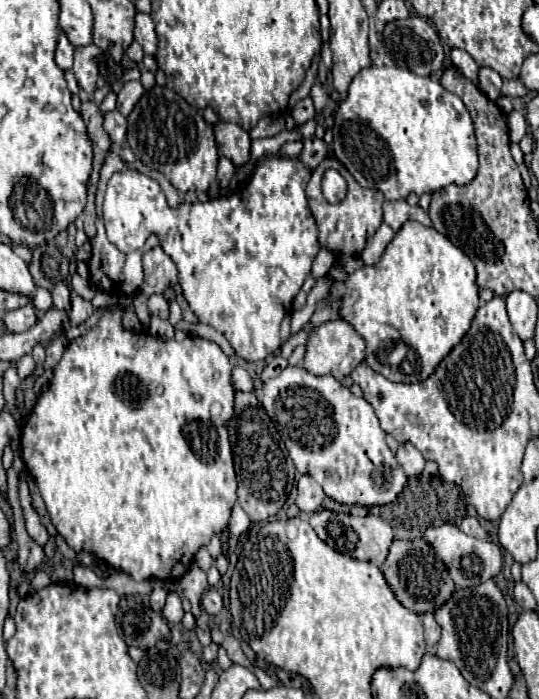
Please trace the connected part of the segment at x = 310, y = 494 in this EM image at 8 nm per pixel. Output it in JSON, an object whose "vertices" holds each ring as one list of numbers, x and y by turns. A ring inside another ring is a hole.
{"vertices":[[305,474,299,478,299,482,297,482,297,506,299,506,299,510,303,510,307,514,317,512,323,498,325,498,325,492,311,476]]}

